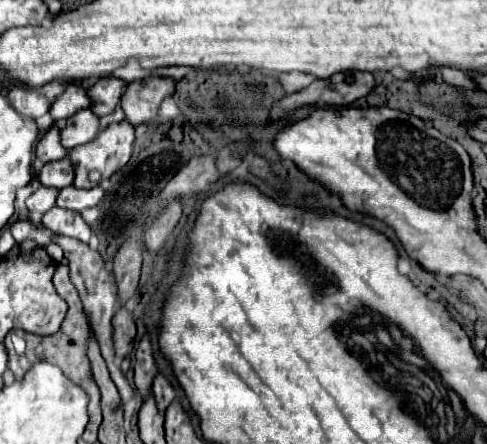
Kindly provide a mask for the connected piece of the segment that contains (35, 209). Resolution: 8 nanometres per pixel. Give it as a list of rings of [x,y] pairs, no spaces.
[[[41,186],[39,190],[35,190],[35,192],[27,198],[27,208],[29,208],[29,212],[33,212],[33,214],[45,214],[47,210],[51,210],[51,208],[55,206],[57,196],[59,196],[59,190]]]

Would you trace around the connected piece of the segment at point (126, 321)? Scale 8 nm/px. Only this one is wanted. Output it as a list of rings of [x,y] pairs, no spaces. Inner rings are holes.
[[[121,306],[115,312],[113,330],[115,330],[115,336],[113,336],[113,340],[115,340],[115,354],[119,358],[125,358],[133,350],[133,338],[137,334],[137,326],[135,326],[133,314],[125,306]]]

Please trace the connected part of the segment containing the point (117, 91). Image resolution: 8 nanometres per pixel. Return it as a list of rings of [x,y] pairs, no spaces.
[[[101,78],[91,90],[89,90],[89,96],[93,100],[91,104],[91,110],[97,114],[97,116],[107,116],[111,114],[121,96],[123,96],[123,90],[127,88],[127,82],[125,80],[119,80],[119,78]]]

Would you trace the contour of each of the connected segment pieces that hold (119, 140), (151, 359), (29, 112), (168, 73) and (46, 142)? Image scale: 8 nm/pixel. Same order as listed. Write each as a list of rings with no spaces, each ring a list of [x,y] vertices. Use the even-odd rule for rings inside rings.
[[[127,120],[109,124],[93,142],[71,150],[71,162],[75,166],[75,186],[91,188],[89,172],[93,170],[99,170],[103,178],[111,178],[129,162],[131,154],[133,126]]]
[[[145,336],[139,342],[133,368],[135,368],[135,386],[143,396],[147,396],[151,390],[153,376],[157,374],[157,364],[155,364],[155,356],[153,356],[153,342],[149,336]]]
[[[17,84],[11,88],[9,100],[11,100],[13,108],[27,118],[39,118],[39,116],[47,114],[51,108],[51,100],[45,94],[41,94],[35,88],[23,86],[23,84]]]
[[[170,66],[159,68],[154,72],[154,74],[158,76],[171,77],[174,80],[179,81],[180,79],[194,71],[201,71],[201,69],[185,66]]]
[[[51,128],[37,144],[37,158],[41,162],[53,162],[53,160],[61,160],[67,156],[67,150],[61,146],[59,142],[59,130]]]

